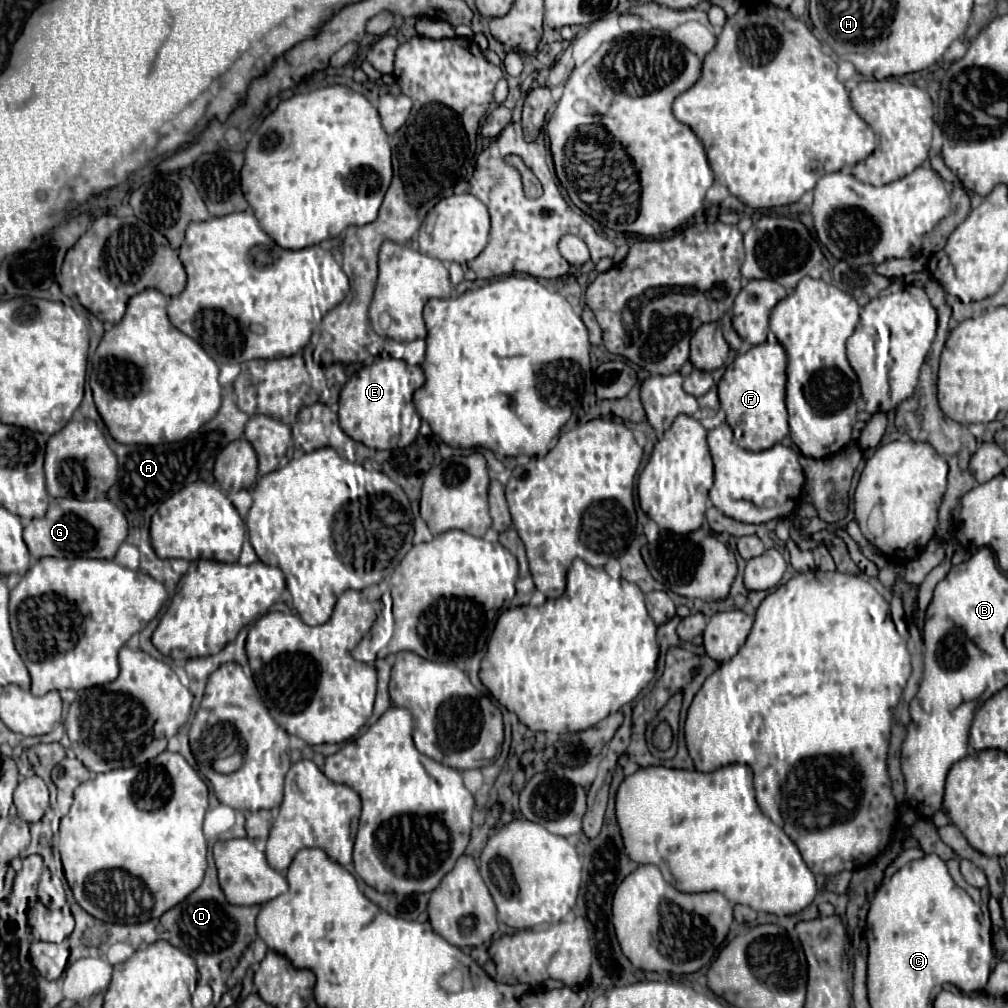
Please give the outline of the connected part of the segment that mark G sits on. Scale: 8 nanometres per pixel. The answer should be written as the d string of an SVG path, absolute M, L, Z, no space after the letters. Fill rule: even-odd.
M54 498L44 518L34 518L24 528L24 542L34 558L58 556L58 558L108 558L112 560L118 546L126 540L128 522L124 514L108 498L100 500L76 500Z

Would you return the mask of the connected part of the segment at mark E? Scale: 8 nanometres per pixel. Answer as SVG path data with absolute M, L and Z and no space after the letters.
M376 357L370 366L364 366L340 392L340 428L354 440L368 448L388 450L404 448L419 435L421 418L412 402L414 392L425 382L423 370L408 367L404 360Z

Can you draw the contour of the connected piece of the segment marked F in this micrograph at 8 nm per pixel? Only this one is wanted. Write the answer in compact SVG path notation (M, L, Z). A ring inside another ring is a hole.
M768 332L767 341L752 346L746 354L738 354L726 368L718 382L720 406L726 412L726 422L734 430L736 442L750 450L768 450L788 436L788 412L786 412L786 352L776 336Z

